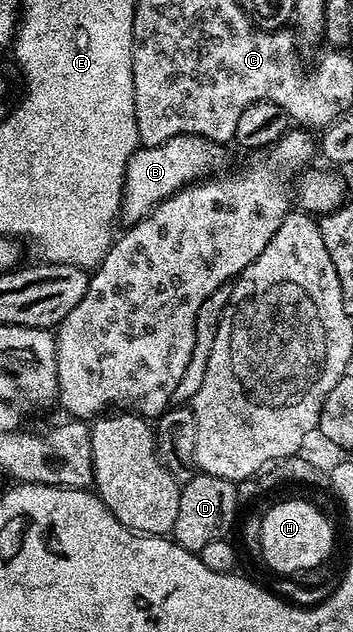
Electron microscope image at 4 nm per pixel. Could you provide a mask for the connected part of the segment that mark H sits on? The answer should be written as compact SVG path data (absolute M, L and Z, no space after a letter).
M283 499L262 512L261 559L279 577L295 577L298 571L311 571L331 555L335 547L335 531L327 515L307 499Z

